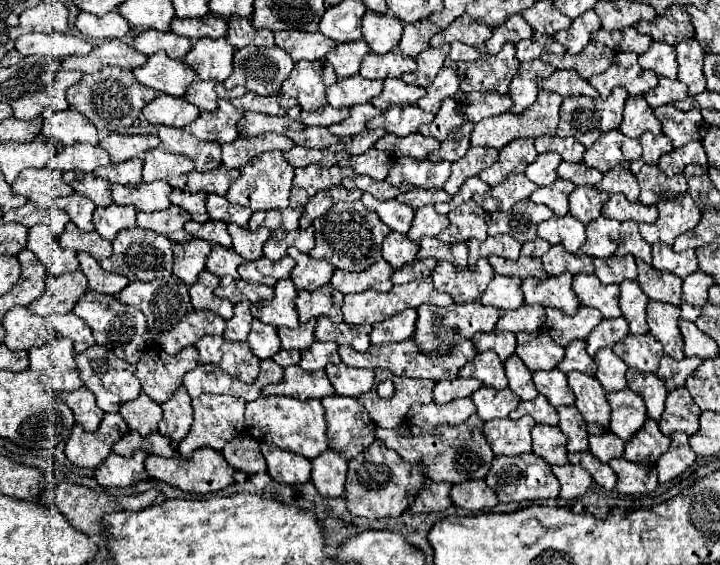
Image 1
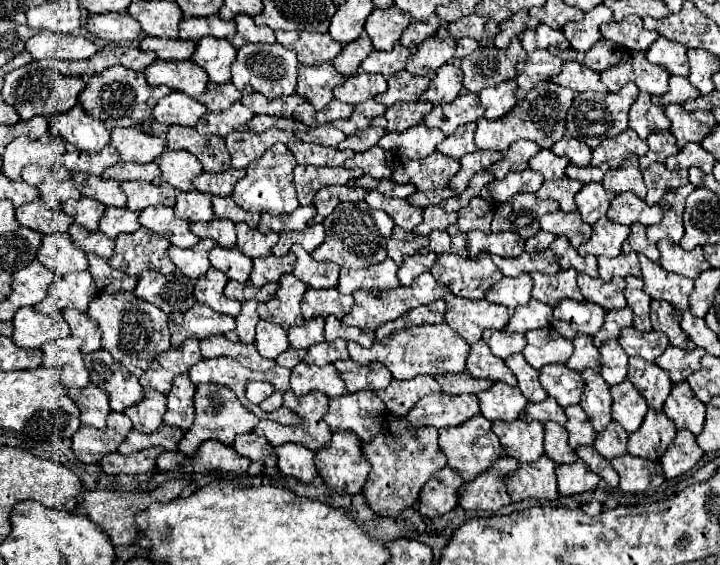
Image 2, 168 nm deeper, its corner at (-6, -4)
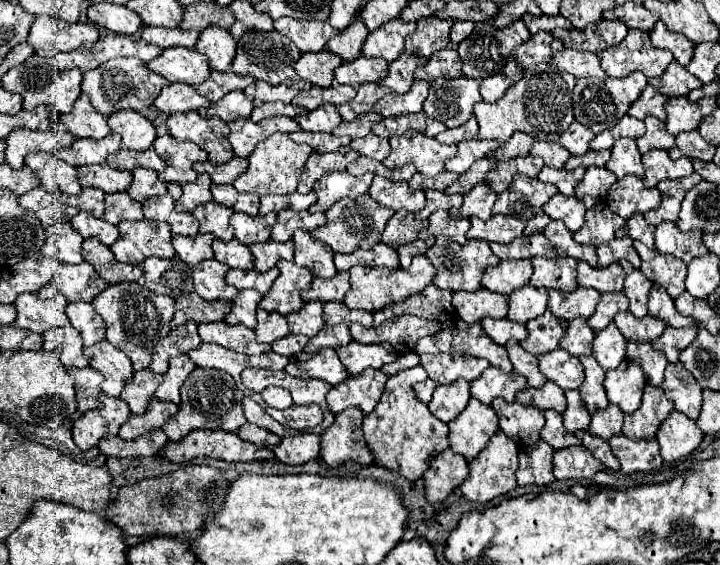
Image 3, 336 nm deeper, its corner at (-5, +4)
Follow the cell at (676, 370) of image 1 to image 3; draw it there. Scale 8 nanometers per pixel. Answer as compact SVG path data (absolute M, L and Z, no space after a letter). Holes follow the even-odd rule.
M667 326L663 330L663 334L655 342L651 342L651 346L655 350L665 352L669 362L677 362L679 352L683 348L687 348L687 344L691 344L691 340L695 340L695 336L697 336L695 328L671 328L671 326Z

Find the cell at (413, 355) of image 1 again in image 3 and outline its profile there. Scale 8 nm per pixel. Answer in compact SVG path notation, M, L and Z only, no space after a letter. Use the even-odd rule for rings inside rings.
M399 316L383 322L377 328L363 328L361 324L349 324L355 342L361 344L377 344L377 342L391 342L395 352L409 354L415 350L415 344L423 336L433 336L441 330L441 322L437 320L423 320L415 316Z

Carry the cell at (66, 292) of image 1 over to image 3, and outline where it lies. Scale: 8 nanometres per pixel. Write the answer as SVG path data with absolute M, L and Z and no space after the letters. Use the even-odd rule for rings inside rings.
M81 262L77 266L61 264L53 280L57 282L59 290L67 296L69 302L93 302L93 298L109 286L87 262Z

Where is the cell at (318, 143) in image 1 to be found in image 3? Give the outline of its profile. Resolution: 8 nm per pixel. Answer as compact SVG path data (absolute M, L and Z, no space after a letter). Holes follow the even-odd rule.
M323 104L313 112L299 114L295 120L307 132L333 132L341 124L341 116L333 104Z

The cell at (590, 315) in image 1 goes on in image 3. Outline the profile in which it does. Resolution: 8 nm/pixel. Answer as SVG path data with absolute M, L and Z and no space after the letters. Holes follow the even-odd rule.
M577 288L575 292L549 290L547 308L553 312L553 316L561 320L573 320L575 316L589 318L595 312L595 306L599 300L601 300L601 294L593 288Z

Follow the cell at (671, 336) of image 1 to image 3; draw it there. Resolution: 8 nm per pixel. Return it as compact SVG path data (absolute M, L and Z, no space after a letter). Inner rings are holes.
M653 284L651 292L649 292L649 314L655 318L661 318L665 324L669 324L673 328L683 328L683 326L695 324L695 320L691 320L691 316L683 316L677 312L673 298L659 284Z

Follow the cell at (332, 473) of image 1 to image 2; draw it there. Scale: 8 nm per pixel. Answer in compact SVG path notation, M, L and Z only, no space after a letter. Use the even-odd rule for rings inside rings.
M336 432L330 446L316 452L316 470L326 486L338 494L358 494L368 478L370 464L362 458L362 448L352 432Z

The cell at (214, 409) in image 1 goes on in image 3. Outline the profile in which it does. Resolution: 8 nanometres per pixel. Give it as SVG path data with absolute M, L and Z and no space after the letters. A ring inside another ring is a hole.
M195 368L191 376L183 382L181 388L181 404L179 412L167 420L163 426L163 432L167 434L169 440L181 440L195 428L205 428L205 430L225 430L225 432L237 432L243 424L247 424L245 414L243 414L243 392L237 388L235 380L221 370L203 370Z

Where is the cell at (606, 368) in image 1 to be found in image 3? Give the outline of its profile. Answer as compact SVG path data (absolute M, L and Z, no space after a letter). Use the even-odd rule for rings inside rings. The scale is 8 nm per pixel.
M611 322L605 330L595 332L593 356L605 370L611 370L611 368L617 368L625 358L625 346L627 346L625 336Z

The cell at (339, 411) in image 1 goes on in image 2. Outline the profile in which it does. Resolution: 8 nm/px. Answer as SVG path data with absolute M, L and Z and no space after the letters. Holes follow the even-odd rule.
M370 390L342 394L330 400L330 410L324 416L332 432L354 432L360 444L370 442L386 422L384 402Z

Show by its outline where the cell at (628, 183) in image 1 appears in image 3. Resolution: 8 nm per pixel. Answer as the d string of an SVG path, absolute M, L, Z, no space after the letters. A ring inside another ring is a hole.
M619 138L615 146L611 148L611 160L607 166L611 172L615 172L617 178L623 178L627 174L635 174L639 178L645 176L645 168L641 164L641 154L637 150L637 144L633 138Z

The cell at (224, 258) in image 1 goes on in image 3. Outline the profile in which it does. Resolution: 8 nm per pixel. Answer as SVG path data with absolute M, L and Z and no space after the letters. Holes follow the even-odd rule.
M213 240L213 250L215 250L215 260L231 266L231 268L241 268L241 270L251 270L253 268L253 254L245 244L239 244L239 240L231 242L221 242Z

